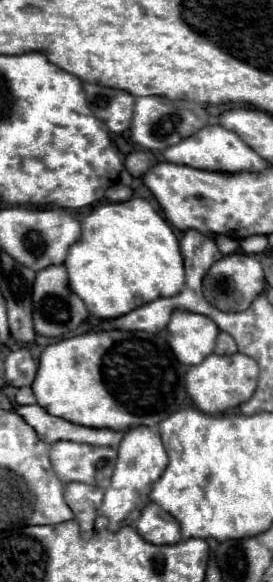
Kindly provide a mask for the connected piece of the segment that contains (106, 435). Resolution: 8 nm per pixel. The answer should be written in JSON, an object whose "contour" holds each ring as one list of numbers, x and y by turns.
{"contour":[[38,404,16,406,16,412,36,430,40,440,46,444,54,444,60,440,72,440,72,442,92,444,92,446,116,448,120,444,120,438,124,436,122,432,114,432,114,430,96,430,96,428,72,424,64,418,56,418,56,416,48,414]]}

